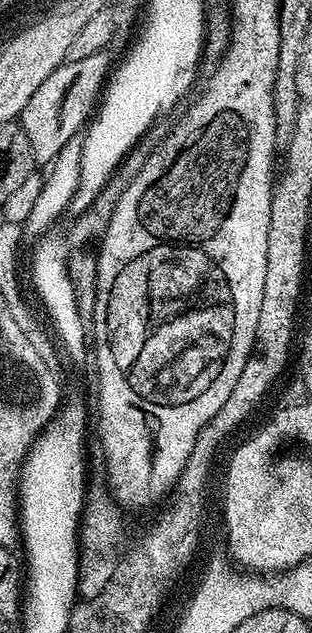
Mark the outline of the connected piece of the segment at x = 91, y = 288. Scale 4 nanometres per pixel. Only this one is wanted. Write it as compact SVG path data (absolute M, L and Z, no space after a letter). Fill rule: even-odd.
M162 115L162 119L158 119L158 123L154 123L154 131L150 131L150 135L146 135L146 139L142 139L142 144L134 146L125 155L122 164L114 170L112 177L104 185L104 189L100 189L100 193L96 195L96 201L92 201L92 205L88 205L88 209L84 209L84 213L73 216L71 223L74 224L70 227L70 235L65 236L68 277L72 281L80 317L82 322L87 325L93 324L94 306L98 296L98 250L102 247L104 237L108 233L108 225L112 225L112 213L116 213L116 201L120 201L120 197L124 195L124 189L128 189L128 185L136 177L136 173L140 171L146 155L153 150L154 143L158 143L158 135L166 135L166 127L170 127L170 115Z

